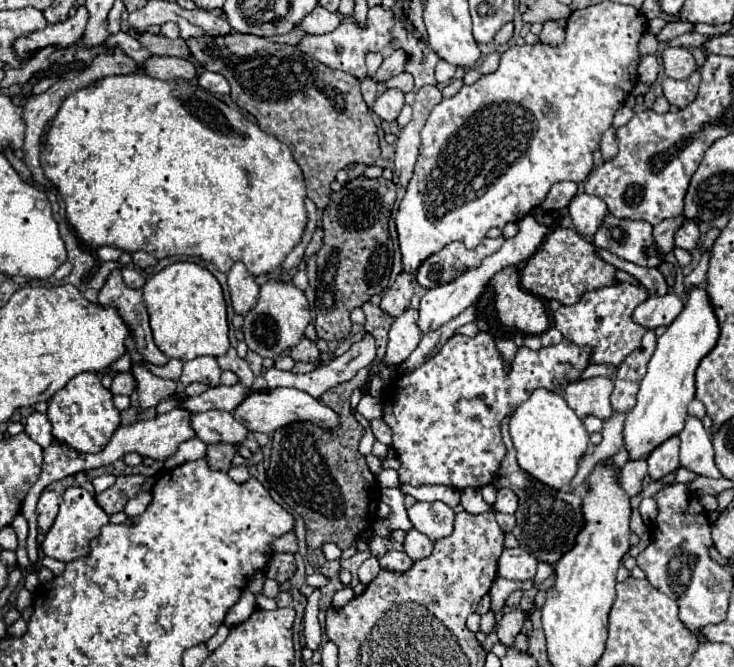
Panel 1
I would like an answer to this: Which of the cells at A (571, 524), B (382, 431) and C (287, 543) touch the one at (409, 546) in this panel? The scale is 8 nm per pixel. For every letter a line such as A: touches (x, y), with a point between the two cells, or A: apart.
A: apart
B: apart
C: apart

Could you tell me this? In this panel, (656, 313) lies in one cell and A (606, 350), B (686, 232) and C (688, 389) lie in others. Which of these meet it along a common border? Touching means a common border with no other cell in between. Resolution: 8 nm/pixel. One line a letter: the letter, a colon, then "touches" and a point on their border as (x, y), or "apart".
A: touches (634, 309)
B: apart
C: touches (679, 313)

